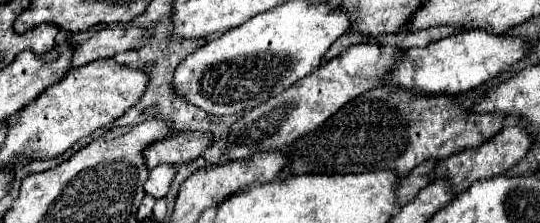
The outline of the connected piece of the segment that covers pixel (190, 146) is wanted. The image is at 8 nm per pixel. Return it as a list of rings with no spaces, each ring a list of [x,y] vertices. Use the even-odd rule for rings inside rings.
[[[180,131],[168,137],[166,141],[158,141],[150,145],[144,151],[146,165],[148,169],[154,169],[156,165],[170,163],[170,165],[180,165],[194,161],[200,157],[202,151],[206,151],[212,145],[210,133],[200,133],[200,131]]]

